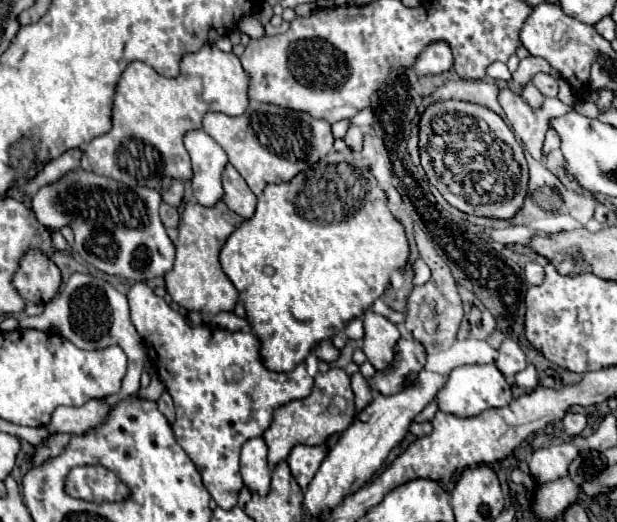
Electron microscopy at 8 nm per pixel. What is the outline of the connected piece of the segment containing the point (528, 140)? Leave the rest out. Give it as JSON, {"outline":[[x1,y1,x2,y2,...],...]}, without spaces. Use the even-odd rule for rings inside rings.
{"outline":[[502,87,498,93,498,101,506,113,506,119,514,131,514,135,526,145,530,155,540,161,542,159,542,145,544,145,544,135,550,127,550,119,564,115,570,107,564,105,556,97,544,99,544,105,536,111,530,107,520,93,514,93,508,87]]}

